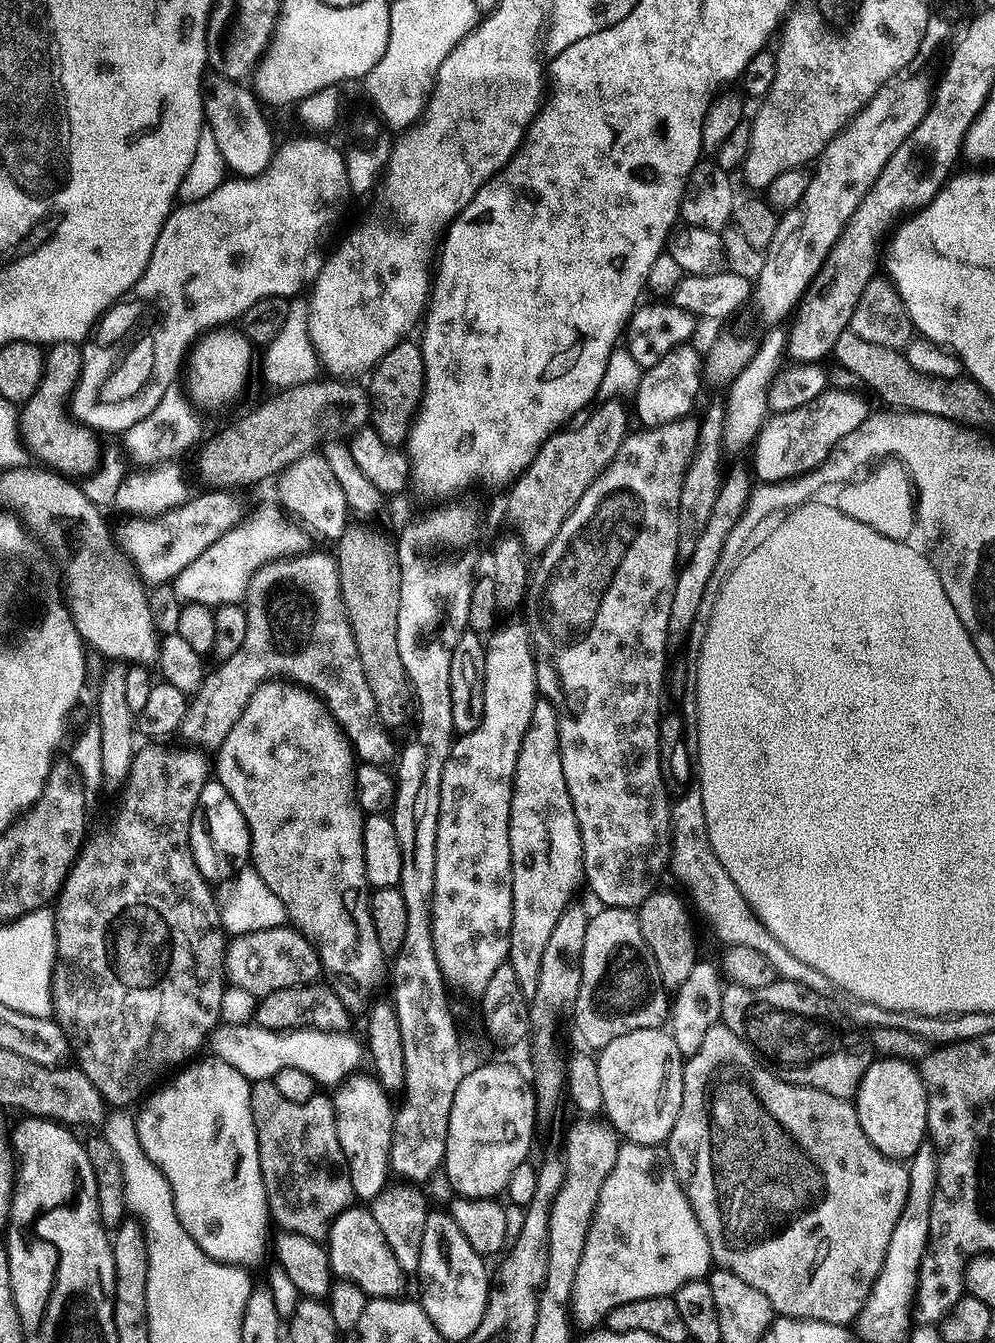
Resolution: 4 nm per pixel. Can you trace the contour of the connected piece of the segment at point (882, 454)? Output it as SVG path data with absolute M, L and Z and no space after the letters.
M891 449L873 451L867 460L852 469L849 481L837 487L839 508L848 517L854 518L872 529L882 530L886 526L910 528L915 522L914 492L911 479L904 464L898 459L898 452Z

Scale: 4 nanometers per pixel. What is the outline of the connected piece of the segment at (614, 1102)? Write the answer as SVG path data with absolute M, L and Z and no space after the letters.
M667 1029L634 1030L599 1051L605 1117L621 1137L638 1145L661 1145L671 1134L682 1102L684 1057Z

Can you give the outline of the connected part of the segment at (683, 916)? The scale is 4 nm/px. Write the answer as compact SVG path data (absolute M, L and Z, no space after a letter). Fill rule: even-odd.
M653 890L643 897L644 900L638 907L640 917L640 929L642 938L650 946L654 958L658 964L660 977L664 980L664 987L669 990L679 988L682 982L690 975L690 970L698 963L696 956L696 932L692 929L692 916L689 905L683 895L675 896L672 892L660 892ZM684 900L685 904L684 905ZM688 908L689 912L688 913Z

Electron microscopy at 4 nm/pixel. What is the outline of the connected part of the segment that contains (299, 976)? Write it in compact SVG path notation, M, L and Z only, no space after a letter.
M291 926L232 936L226 944L224 970L229 985L249 991L257 998L278 990L297 988L300 984L313 983L319 977L316 975L322 972L316 947Z

